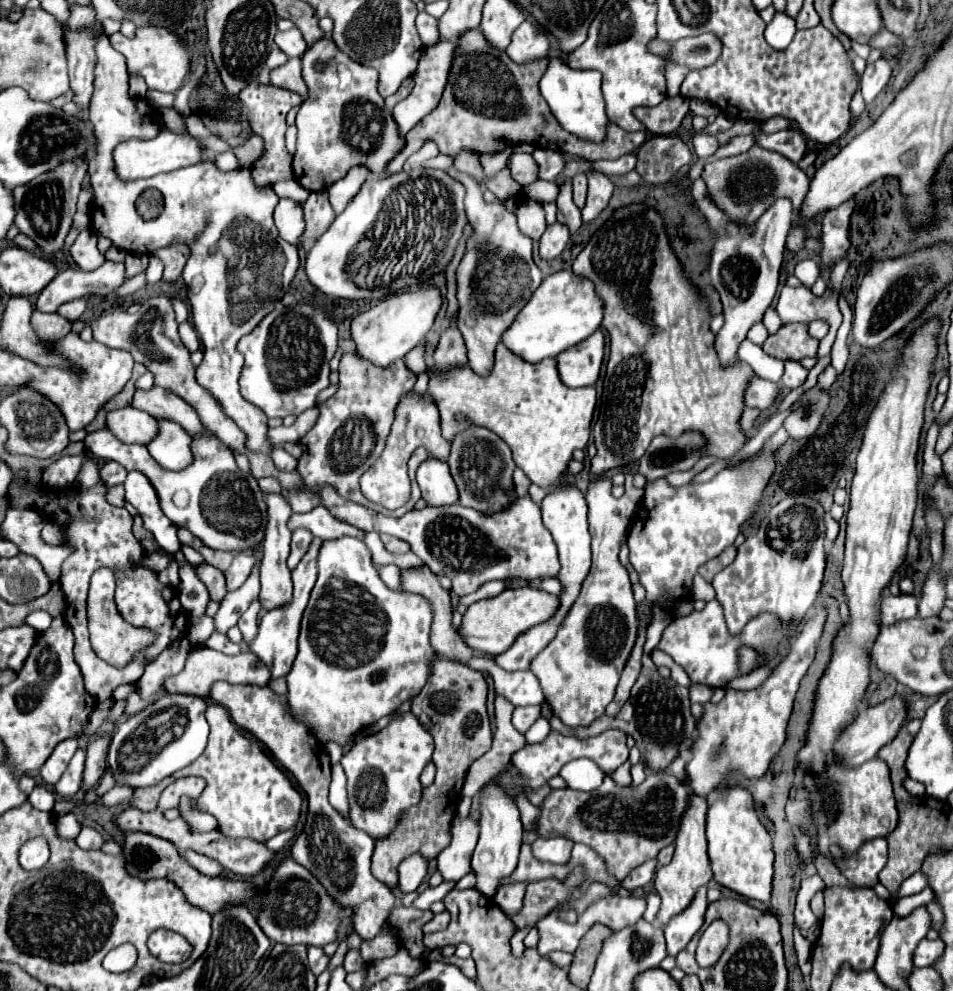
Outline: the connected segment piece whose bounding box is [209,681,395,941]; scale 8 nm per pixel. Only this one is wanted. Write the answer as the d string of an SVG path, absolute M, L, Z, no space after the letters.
M219 681L213 685L209 699L223 705L239 727L247 729L259 741L263 741L275 755L275 759L295 775L301 789L309 797L309 809L303 833L297 835L297 839L293 841L291 857L299 865L307 867L337 903L349 905L353 909L355 931L363 941L375 939L395 907L395 895L389 891L387 885L383 885L371 873L371 857L375 841L371 841L367 833L351 827L349 821L343 819L327 799L331 781L331 763L325 745L319 743L305 725L291 721L291 717L285 711L287 697L273 693L269 687L229 685Z

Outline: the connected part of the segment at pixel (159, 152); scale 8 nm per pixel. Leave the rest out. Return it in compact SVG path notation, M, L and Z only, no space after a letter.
M161 131L155 139L149 141L125 141L115 149L115 171L121 179L131 181L131 179L147 179L159 173L169 173L175 171L179 167L187 167L187 165L195 165L203 161L203 151L207 151L207 147L195 139L193 135L185 135L185 133L171 133L171 131Z

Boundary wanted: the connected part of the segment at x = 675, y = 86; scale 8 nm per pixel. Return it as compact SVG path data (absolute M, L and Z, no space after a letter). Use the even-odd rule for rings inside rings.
M669 63L665 67L665 77L667 77L667 93L671 97L679 95L679 87L683 83L683 77L689 73L691 69L687 69L685 65L679 65L679 63Z

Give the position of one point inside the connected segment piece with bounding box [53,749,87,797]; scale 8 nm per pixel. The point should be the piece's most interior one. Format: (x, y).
(69, 785)

